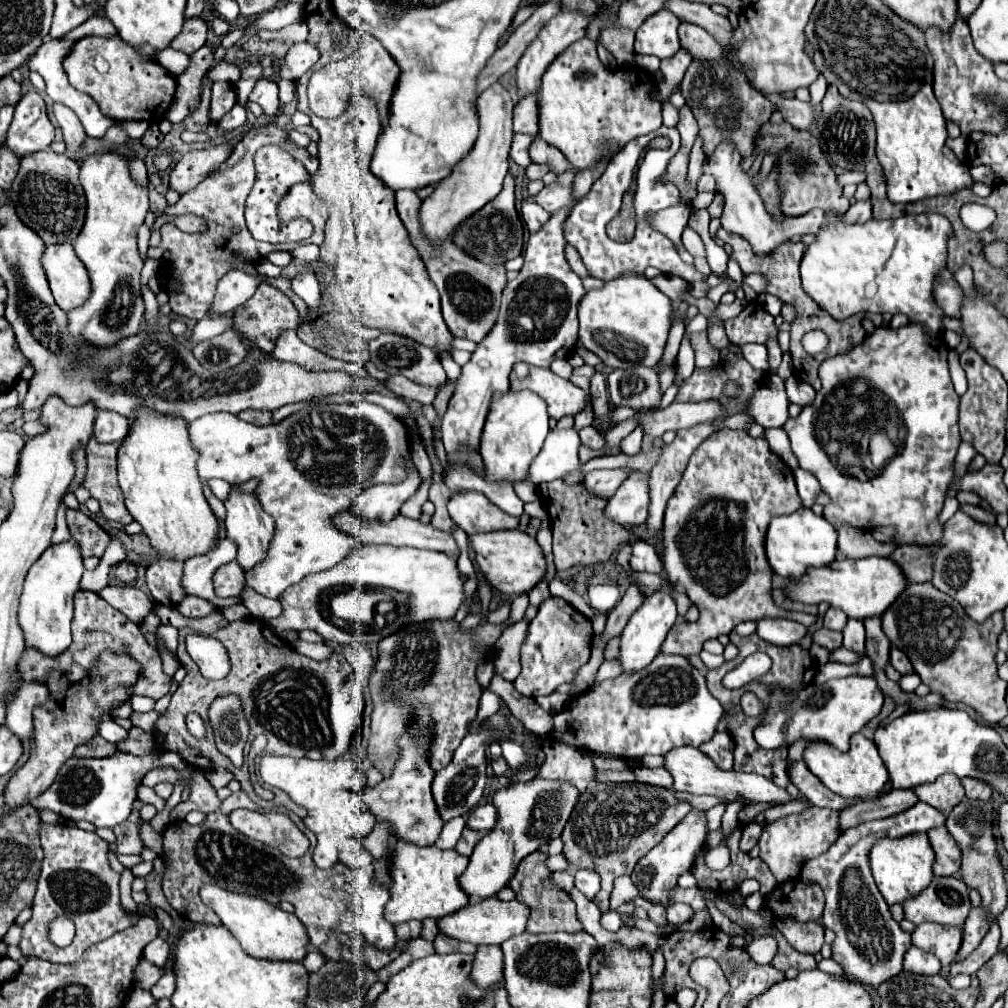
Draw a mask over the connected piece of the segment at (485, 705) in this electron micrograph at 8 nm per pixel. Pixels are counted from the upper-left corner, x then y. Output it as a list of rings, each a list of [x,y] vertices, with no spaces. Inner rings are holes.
[[[485,690],[483,696],[481,696],[481,706],[479,706],[479,712],[477,712],[475,724],[471,726],[471,732],[477,730],[477,728],[481,726],[481,720],[483,720],[483,718],[495,714],[495,712],[501,708],[501,704],[503,704],[503,700],[501,700],[499,694],[495,694],[495,692],[491,692],[491,690]]]

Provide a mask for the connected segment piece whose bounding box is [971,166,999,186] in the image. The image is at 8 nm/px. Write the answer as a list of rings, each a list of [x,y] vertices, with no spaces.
[[[983,166],[971,168],[971,176],[973,176],[973,180],[981,180],[981,182],[985,182],[989,186],[993,186],[993,184],[999,182],[999,180],[995,180],[995,176],[991,176],[991,170],[989,168],[983,168]]]

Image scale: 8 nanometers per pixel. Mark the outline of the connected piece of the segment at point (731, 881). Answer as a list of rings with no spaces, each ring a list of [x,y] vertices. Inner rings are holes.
[[[723,828],[715,830],[715,832],[709,832],[709,838],[707,838],[707,842],[705,842],[705,848],[703,848],[701,854],[695,858],[695,864],[693,864],[693,868],[691,868],[693,876],[695,876],[697,880],[703,880],[703,884],[709,886],[715,894],[729,894],[729,892],[735,892],[743,880],[755,878],[755,880],[759,880],[761,886],[763,886],[763,896],[769,896],[769,894],[777,888],[775,876],[771,874],[771,870],[767,868],[767,864],[765,864],[761,858],[751,858],[747,852],[739,850],[739,840],[741,840],[741,828],[735,828],[729,836],[723,834]],[[719,844],[725,844],[725,846],[729,848],[729,852],[731,852],[731,864],[729,864],[725,870],[715,872],[715,870],[711,870],[711,868],[705,866],[705,854],[709,854],[709,850],[717,848]]]

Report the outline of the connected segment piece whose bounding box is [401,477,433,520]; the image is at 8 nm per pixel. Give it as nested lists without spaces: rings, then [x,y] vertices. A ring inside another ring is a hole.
[[[432,477],[423,482],[423,486],[417,490],[417,494],[411,496],[411,498],[401,506],[401,514],[405,514],[407,518],[415,518],[415,520],[421,516],[421,506],[428,500],[428,492],[432,482]]]

